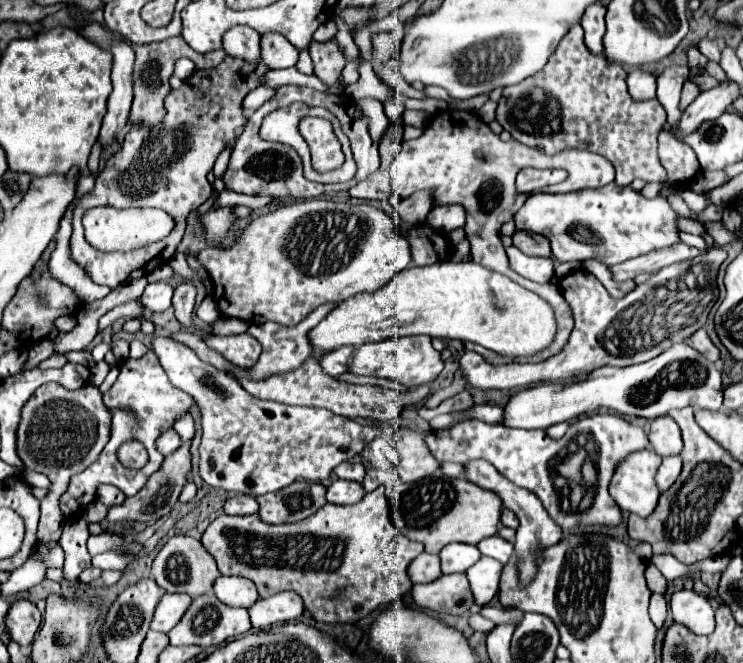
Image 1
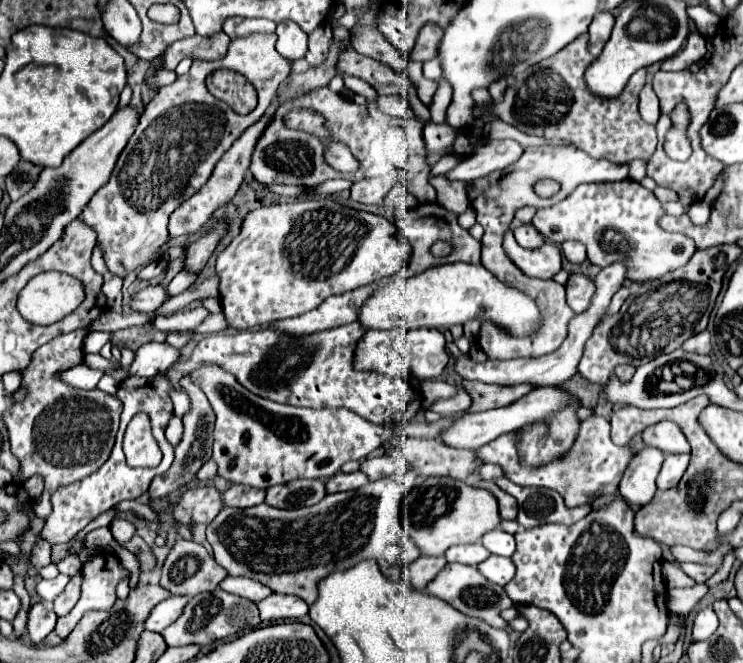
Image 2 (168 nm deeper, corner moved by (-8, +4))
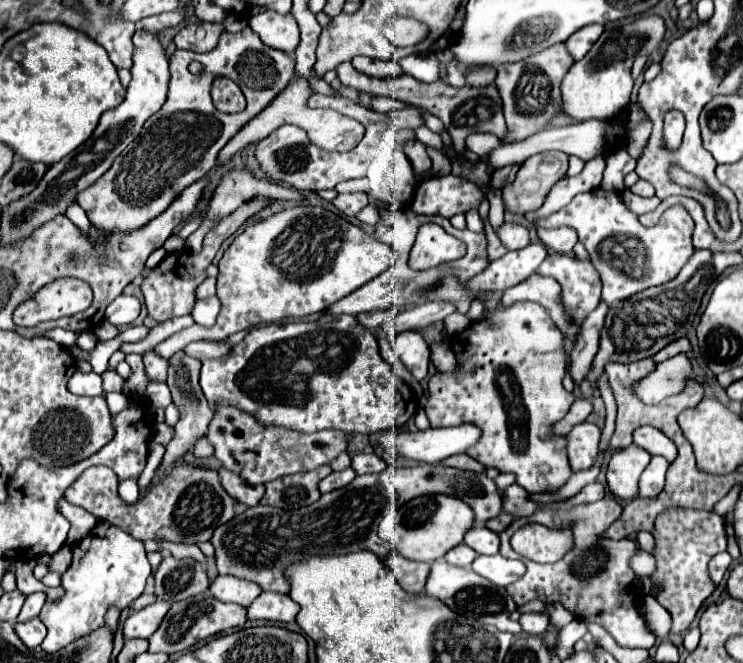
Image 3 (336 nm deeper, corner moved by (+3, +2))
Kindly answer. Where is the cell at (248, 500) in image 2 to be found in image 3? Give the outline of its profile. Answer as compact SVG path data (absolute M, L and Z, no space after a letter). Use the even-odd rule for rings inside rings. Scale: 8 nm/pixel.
M219 468L219 476L221 476L221 484L223 488L241 504L245 506L257 506L259 500L265 494L265 486L257 484L257 486L249 486L239 474L233 474L231 470Z

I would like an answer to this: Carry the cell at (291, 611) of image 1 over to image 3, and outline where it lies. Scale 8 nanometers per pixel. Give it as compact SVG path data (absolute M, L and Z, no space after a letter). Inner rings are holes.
M261 592L257 600L247 608L249 620L271 620L271 622L293 622L299 606L287 596L277 592Z

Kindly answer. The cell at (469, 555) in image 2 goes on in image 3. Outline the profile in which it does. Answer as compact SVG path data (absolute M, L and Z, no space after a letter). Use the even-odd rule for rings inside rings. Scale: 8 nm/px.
M459 544L457 548L445 554L445 560L453 566L471 566L475 558L477 558L477 552L473 552L473 548L469 548L467 544Z

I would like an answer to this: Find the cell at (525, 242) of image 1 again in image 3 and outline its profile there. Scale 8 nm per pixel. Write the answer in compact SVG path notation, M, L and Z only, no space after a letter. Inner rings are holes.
M505 222L503 226L497 228L497 238L501 240L501 244L509 250L519 250L523 246L529 244L529 230L521 224L515 222Z

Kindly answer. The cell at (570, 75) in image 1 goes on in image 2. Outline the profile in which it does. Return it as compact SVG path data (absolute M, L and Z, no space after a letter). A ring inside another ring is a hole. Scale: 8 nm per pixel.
M588 34L578 36L572 44L558 54L530 66L524 74L518 74L508 86L504 100L494 104L490 112L510 126L520 130L520 118L532 118L528 124L540 126L544 138L568 140L574 146L586 150L592 158L604 158L614 164L630 164L632 160L648 162L656 150L656 126L648 124L638 114L638 92L644 86L646 70L638 70L628 80L624 92L612 100L596 98L584 84L584 72L594 56L588 52Z

